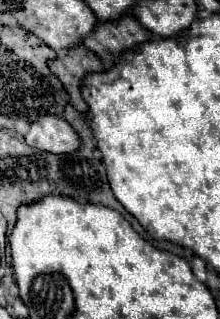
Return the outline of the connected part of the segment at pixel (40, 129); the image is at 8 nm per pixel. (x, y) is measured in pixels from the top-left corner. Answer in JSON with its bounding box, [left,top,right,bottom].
[25,115,81,155]

